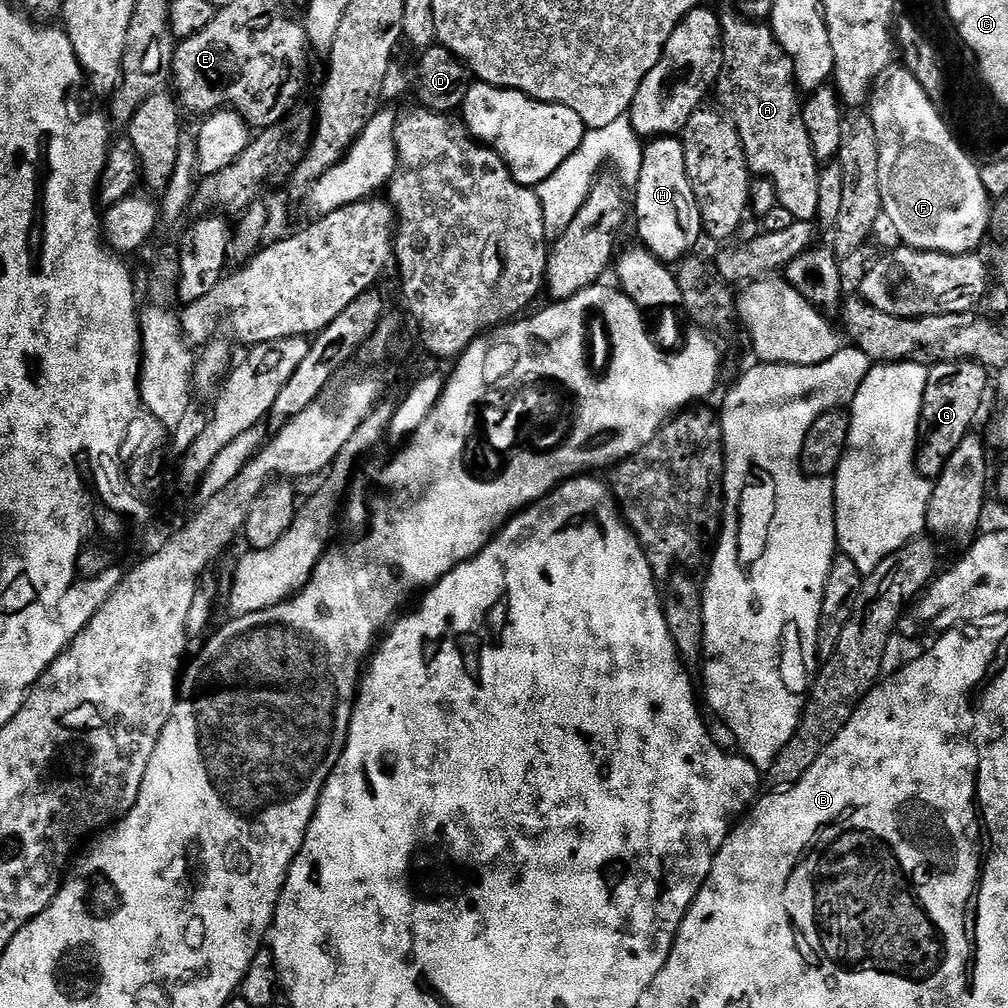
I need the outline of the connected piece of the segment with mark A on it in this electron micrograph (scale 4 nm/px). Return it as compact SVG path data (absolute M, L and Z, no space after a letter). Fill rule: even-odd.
M735 10L719 13L720 26L724 34L722 70L716 80L714 100L736 125L748 167L757 177L772 181L776 190L777 203L792 213L794 220L815 221L818 210L818 180L820 168L814 150L810 146L810 134L806 134L801 97L796 97L794 73L788 55L776 41L767 23L749 20Z

